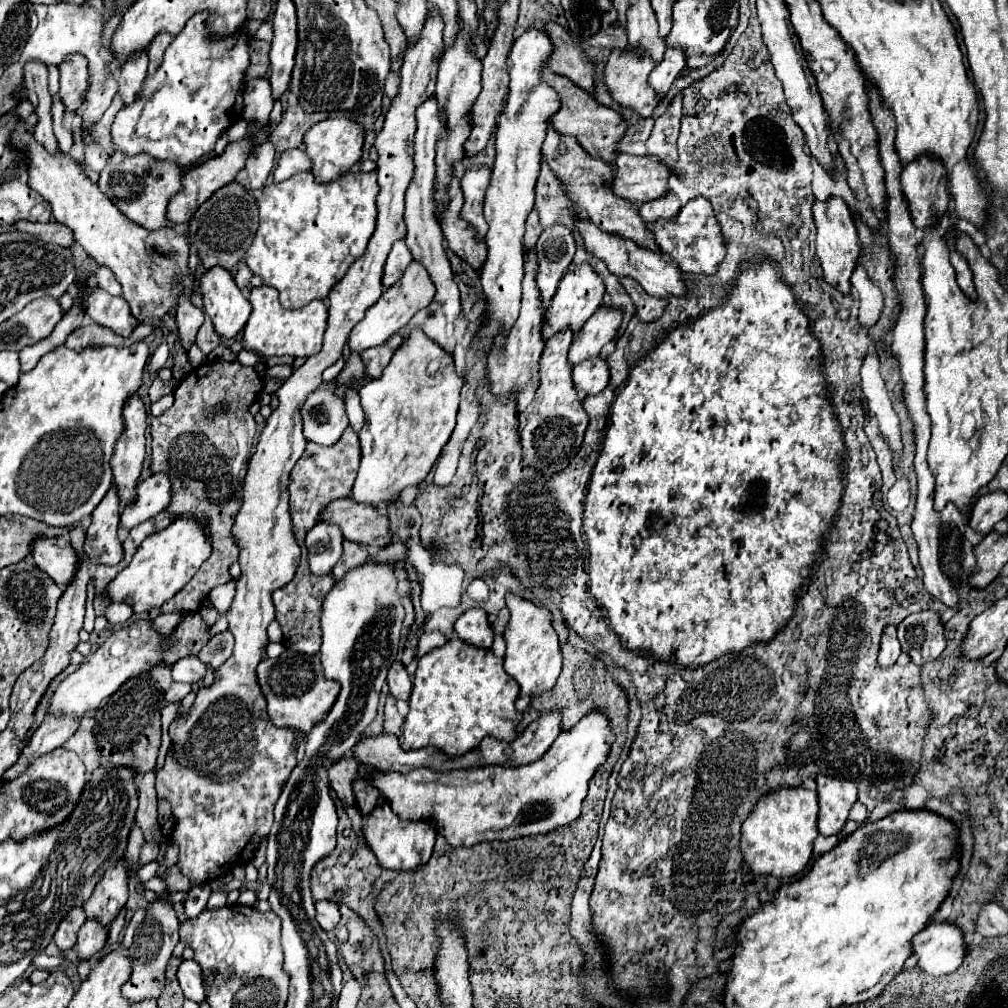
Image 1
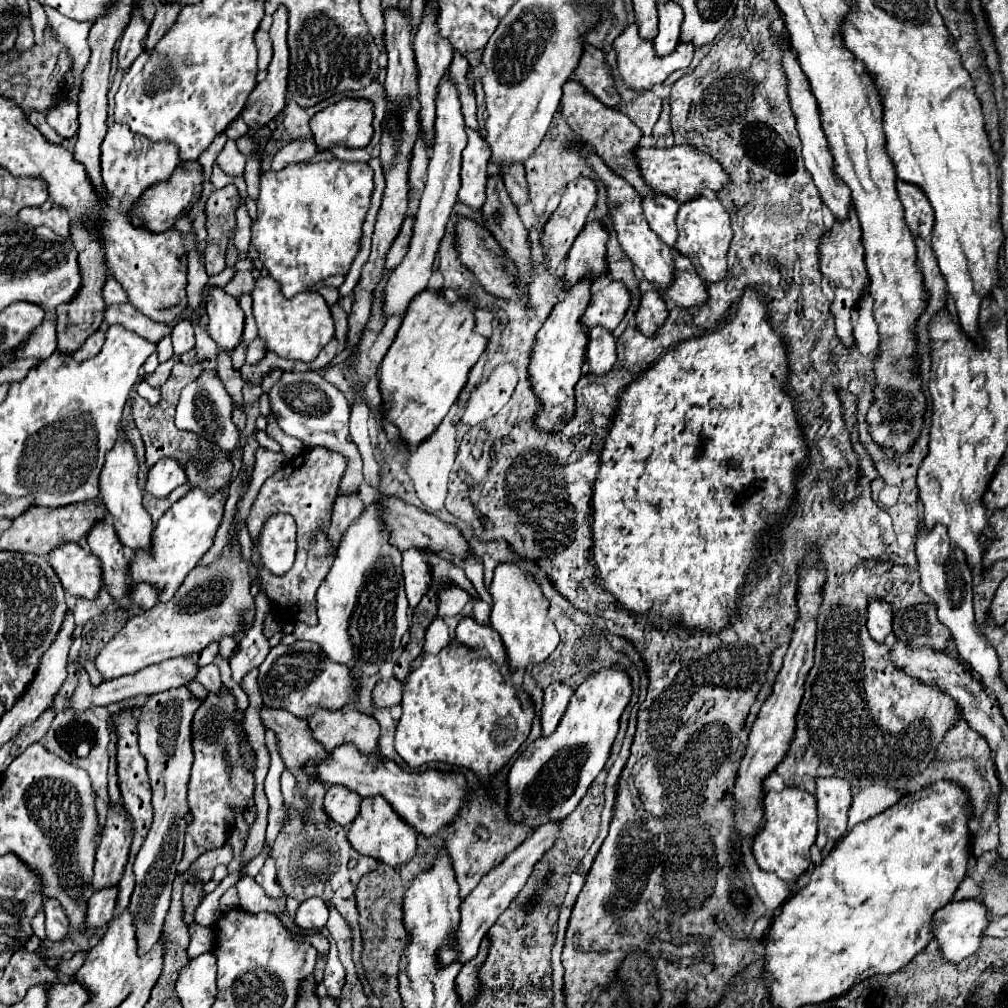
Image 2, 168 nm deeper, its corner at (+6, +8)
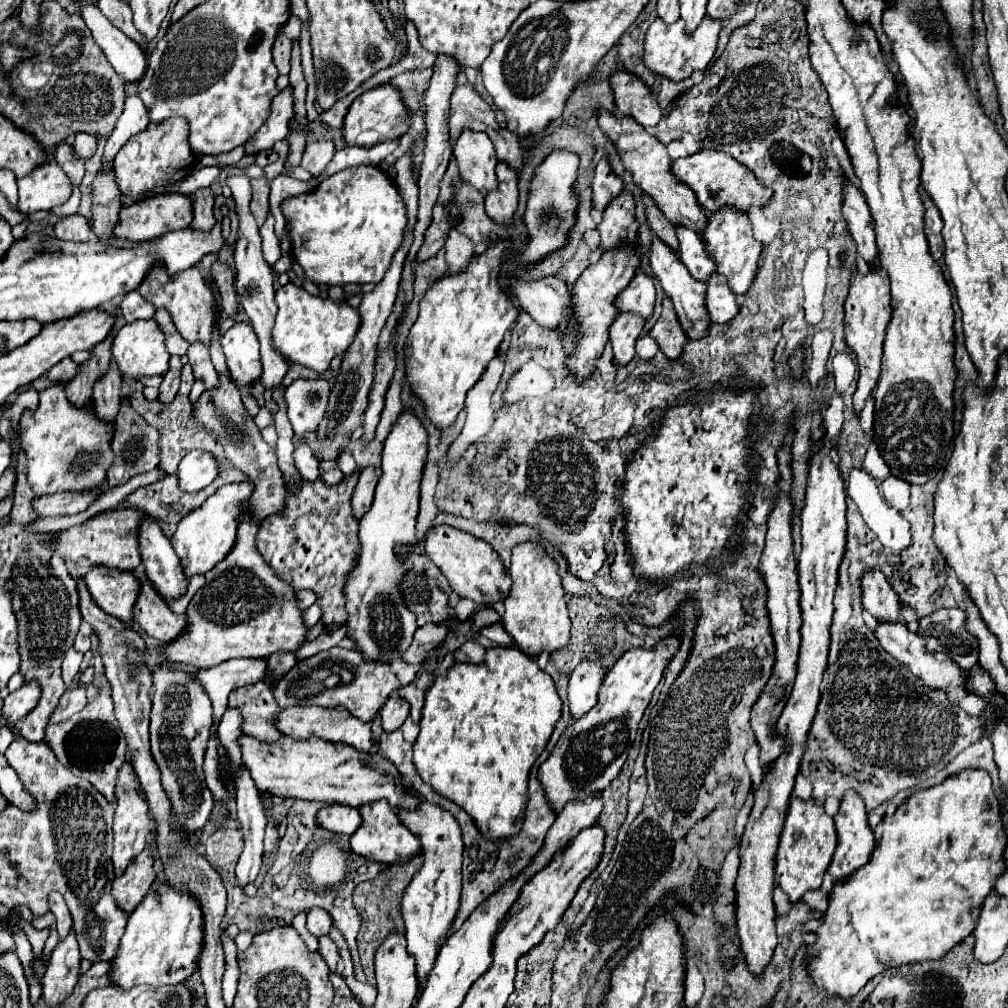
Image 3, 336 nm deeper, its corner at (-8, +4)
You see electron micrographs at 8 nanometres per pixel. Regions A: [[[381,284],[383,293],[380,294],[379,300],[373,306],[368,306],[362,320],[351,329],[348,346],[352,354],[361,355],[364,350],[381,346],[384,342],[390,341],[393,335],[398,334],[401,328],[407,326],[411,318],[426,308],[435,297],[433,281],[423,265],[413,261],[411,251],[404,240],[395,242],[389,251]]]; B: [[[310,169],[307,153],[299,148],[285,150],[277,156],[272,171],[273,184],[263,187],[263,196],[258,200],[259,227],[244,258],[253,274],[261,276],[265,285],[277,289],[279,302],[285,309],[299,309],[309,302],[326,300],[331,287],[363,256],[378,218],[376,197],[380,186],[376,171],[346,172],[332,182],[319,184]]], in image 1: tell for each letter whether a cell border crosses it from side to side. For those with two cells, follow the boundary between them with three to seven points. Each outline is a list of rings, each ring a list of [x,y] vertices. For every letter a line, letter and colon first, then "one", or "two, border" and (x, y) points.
A: two, border (412, 260), (397, 281), (383, 288)
B: two, border (309, 171), (299, 171), (282, 181), (273, 183)

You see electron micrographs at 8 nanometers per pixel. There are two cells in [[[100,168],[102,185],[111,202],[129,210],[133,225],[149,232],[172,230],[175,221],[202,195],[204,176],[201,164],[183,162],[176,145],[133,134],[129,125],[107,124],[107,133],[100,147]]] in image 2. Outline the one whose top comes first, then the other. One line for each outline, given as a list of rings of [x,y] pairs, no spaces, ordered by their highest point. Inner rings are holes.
[[[107,124],[107,133],[100,147],[102,185],[111,202],[132,210],[141,194],[152,184],[165,182],[181,163],[179,149],[171,142],[155,142],[131,132],[129,125]]]
[[[181,161],[168,180],[152,184],[141,194],[136,205],[133,205],[133,209],[128,212],[131,215],[133,225],[153,233],[172,230],[175,221],[199,201],[202,195],[203,178],[201,164],[196,161]]]

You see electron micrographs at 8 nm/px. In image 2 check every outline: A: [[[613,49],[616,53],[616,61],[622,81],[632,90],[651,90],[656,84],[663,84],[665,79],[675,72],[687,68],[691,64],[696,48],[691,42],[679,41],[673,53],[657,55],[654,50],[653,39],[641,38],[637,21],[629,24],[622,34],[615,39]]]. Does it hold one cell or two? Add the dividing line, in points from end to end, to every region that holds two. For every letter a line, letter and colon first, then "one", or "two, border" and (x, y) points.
A: one

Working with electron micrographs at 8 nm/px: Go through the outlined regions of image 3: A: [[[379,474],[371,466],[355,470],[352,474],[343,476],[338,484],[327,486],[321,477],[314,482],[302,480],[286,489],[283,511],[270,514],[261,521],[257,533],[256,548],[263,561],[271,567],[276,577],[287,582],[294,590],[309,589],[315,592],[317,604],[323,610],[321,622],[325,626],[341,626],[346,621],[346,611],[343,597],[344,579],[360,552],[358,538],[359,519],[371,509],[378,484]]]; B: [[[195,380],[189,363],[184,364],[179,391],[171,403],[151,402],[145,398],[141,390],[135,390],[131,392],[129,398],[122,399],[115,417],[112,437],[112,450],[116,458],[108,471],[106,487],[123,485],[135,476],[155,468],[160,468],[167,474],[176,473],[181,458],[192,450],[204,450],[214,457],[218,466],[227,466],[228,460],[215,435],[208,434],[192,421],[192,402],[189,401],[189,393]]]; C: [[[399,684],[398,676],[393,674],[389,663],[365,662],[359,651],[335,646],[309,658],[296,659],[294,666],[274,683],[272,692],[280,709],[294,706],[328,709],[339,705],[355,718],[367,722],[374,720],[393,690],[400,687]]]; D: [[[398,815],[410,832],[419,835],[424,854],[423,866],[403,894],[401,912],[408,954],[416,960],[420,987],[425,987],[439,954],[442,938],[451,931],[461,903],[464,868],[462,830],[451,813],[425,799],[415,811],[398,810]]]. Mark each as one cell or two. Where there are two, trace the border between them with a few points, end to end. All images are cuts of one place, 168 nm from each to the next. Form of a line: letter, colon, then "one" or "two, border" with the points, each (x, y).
A: two, border (360, 470), (349, 503), (351, 512), (358, 519)
B: two, border (129, 398), (130, 405), (157, 433), (158, 467)
C: one
D: one

